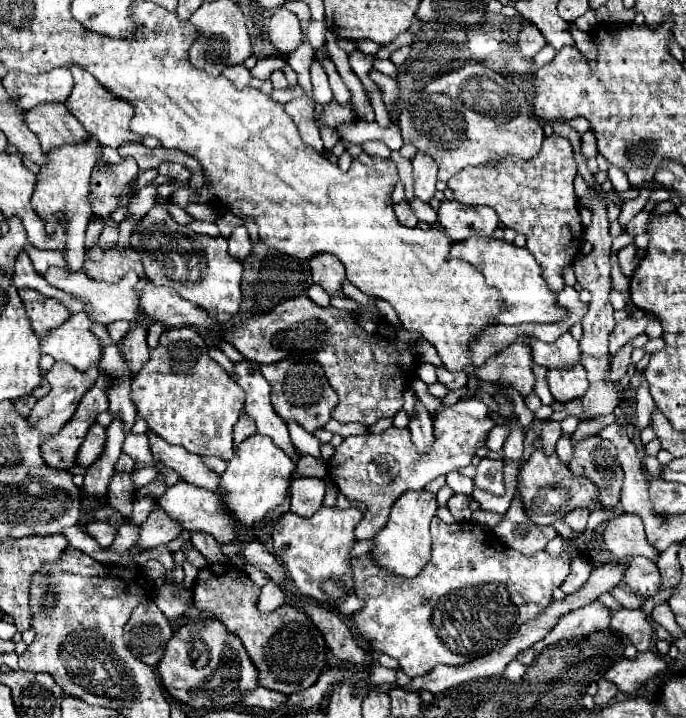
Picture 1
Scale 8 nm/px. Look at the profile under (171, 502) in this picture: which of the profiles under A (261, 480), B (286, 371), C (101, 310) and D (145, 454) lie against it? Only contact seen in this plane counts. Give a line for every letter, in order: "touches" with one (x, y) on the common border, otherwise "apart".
A: touches (228, 511)
B: apart
C: apart
D: apart

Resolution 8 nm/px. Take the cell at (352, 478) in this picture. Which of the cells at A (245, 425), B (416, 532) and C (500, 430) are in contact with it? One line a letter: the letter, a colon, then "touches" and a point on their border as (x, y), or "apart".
A: apart
B: touches (392, 506)
C: touches (488, 434)

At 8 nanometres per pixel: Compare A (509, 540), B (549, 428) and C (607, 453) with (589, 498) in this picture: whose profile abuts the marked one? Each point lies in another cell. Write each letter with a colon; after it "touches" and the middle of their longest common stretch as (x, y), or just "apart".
A: touches (526, 510)
B: touches (545, 451)
C: touches (589, 480)

